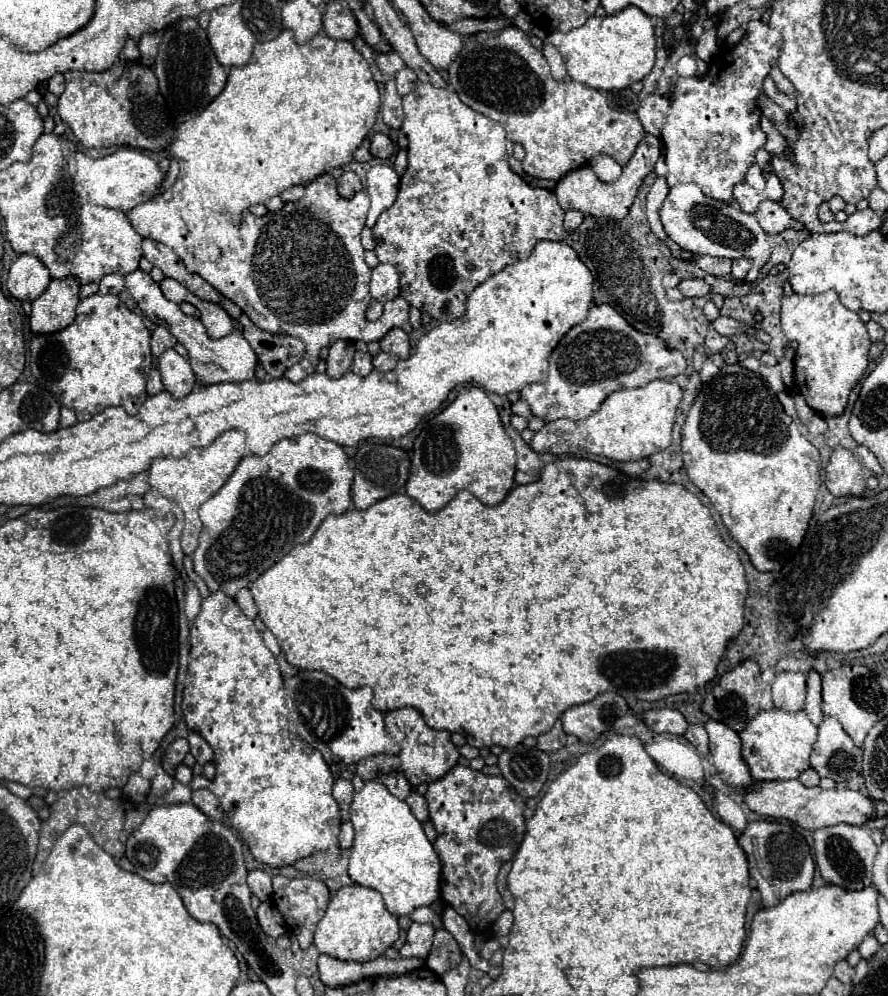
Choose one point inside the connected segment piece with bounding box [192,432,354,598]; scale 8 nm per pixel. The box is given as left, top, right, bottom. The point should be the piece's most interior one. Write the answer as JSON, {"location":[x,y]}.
{"location":[278,499]}

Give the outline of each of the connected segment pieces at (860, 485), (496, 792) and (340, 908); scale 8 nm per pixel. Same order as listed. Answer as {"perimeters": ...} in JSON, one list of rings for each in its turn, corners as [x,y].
{"perimeters":[[[[836,448],[832,450],[832,456],[826,466],[826,488],[836,498],[848,498],[848,496],[864,496],[866,492],[866,480],[864,480],[864,468],[860,460],[854,456],[854,452]]],[[[456,764],[442,778],[428,784],[424,794],[428,818],[438,836],[434,850],[442,864],[442,900],[466,918],[470,928],[486,928],[505,910],[496,889],[502,862],[510,860],[524,836],[524,802],[502,776],[484,776]]],[[[358,884],[342,886],[330,900],[326,914],[316,924],[314,946],[320,954],[328,954],[340,960],[372,960],[387,950],[399,938],[398,918],[388,912],[382,896]]]]}

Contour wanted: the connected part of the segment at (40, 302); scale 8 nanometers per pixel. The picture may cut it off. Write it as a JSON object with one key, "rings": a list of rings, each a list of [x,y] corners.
{"rings":[[[76,276],[52,278],[46,292],[32,302],[32,314],[30,314],[32,330],[34,332],[54,332],[54,330],[68,326],[76,318],[76,306],[80,302],[80,288],[82,288],[82,284],[78,282]]]}

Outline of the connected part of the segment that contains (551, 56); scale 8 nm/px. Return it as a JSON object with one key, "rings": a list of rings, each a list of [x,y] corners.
{"rings":[[[544,42],[540,50],[542,50],[542,54],[546,56],[546,60],[548,60],[548,64],[550,64],[552,76],[554,76],[556,80],[564,80],[564,78],[566,78],[566,68],[564,68],[564,62],[562,62],[560,52],[558,52],[550,42]]]}

